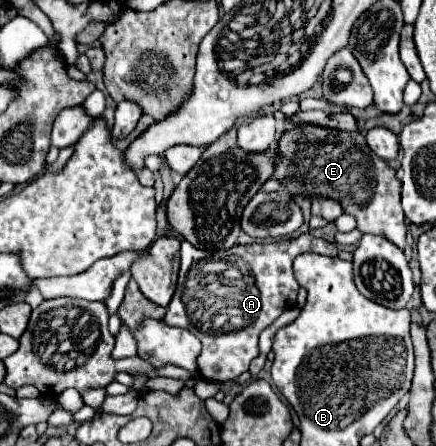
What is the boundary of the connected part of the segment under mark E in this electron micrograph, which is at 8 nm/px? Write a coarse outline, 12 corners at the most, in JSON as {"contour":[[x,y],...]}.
{"contour":[[296,126],[274,178],[406,246],[396,170],[356,132]]}

